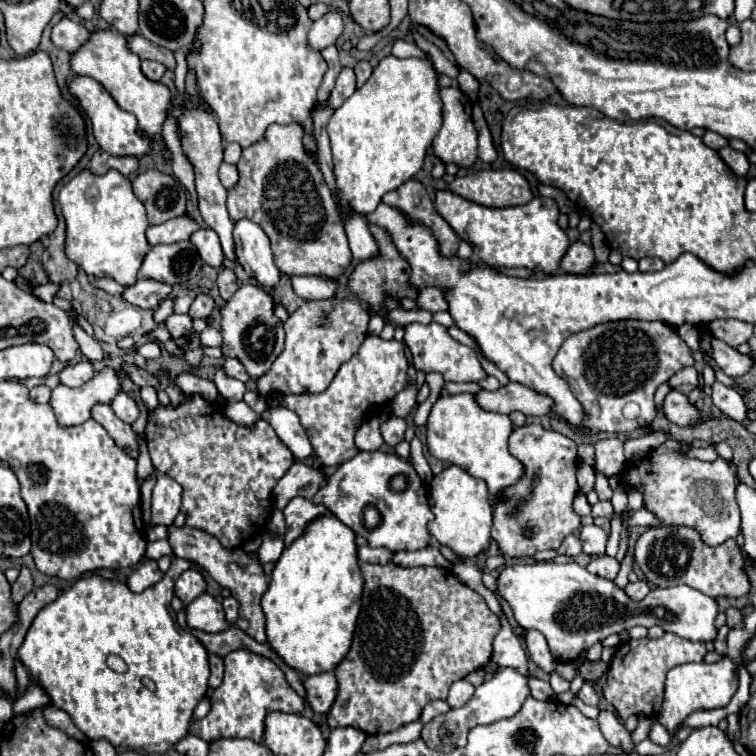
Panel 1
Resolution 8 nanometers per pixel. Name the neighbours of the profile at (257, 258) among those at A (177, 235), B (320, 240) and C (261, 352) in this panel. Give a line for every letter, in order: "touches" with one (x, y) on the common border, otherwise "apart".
A: apart
B: touches (268, 239)
C: touches (264, 287)

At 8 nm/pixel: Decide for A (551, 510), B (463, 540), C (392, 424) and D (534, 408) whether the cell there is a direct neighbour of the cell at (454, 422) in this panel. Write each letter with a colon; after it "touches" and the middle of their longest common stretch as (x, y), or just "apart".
A: touches (516, 459)
B: touches (474, 477)
C: apart
D: touches (485, 409)

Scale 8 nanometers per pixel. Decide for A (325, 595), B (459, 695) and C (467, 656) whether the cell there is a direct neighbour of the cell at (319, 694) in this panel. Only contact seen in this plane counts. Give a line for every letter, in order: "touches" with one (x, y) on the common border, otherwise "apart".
A: touches (317, 673)
B: apart
C: touches (336, 693)

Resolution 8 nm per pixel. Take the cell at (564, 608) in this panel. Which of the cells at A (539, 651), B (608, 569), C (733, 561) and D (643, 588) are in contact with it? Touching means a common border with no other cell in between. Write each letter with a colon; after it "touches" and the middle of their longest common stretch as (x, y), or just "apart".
A: touches (546, 642)
B: touches (598, 575)
C: touches (690, 587)
D: touches (635, 599)

